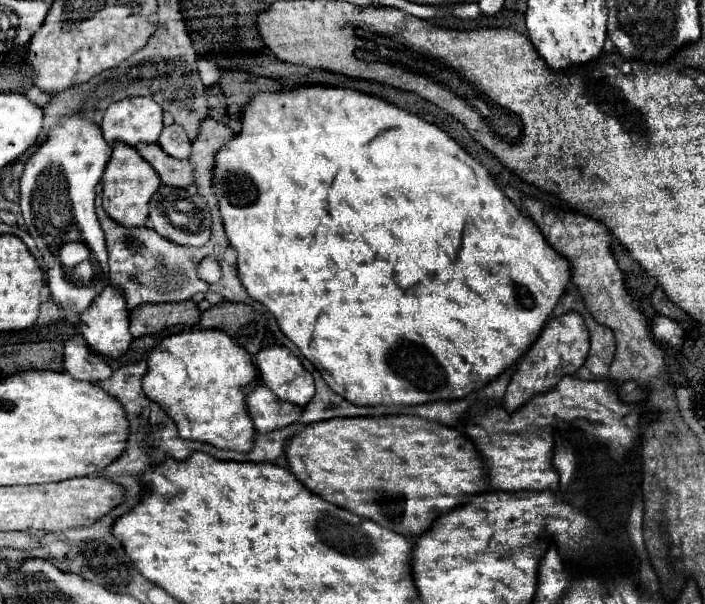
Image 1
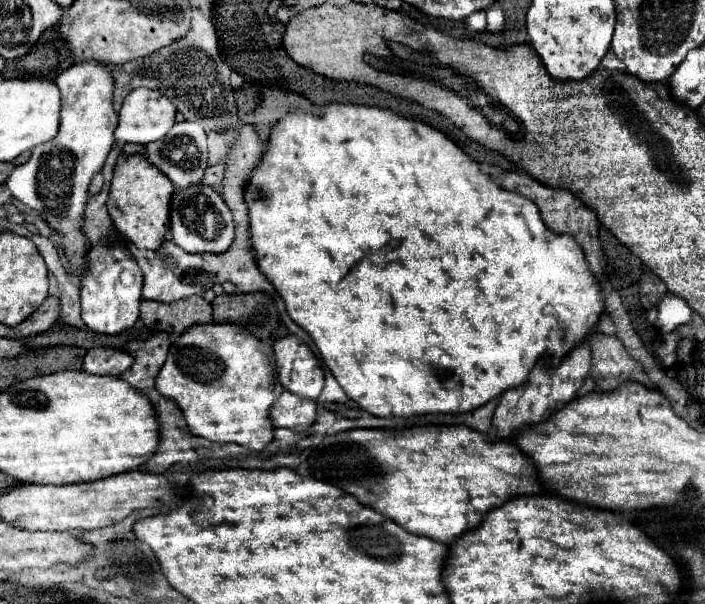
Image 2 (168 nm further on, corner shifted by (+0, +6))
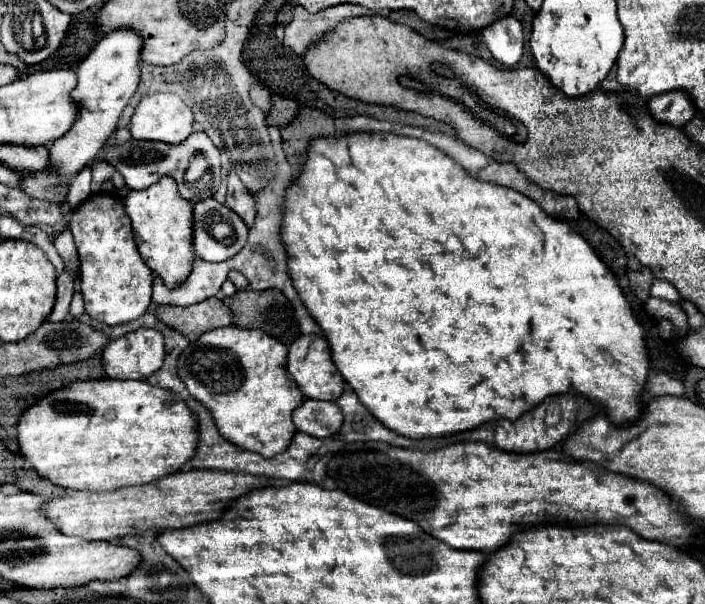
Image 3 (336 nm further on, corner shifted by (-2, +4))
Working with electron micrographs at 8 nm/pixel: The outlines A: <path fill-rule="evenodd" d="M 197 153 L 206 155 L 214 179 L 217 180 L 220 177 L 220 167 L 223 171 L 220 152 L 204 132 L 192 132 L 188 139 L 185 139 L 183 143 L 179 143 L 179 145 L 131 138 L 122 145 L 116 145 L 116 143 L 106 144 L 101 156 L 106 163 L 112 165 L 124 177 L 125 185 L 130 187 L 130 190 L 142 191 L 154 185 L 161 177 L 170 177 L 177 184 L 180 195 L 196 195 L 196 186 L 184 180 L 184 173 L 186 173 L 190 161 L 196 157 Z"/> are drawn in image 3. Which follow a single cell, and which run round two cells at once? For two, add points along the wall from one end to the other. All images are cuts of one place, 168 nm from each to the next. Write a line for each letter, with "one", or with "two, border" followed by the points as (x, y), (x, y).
A: one

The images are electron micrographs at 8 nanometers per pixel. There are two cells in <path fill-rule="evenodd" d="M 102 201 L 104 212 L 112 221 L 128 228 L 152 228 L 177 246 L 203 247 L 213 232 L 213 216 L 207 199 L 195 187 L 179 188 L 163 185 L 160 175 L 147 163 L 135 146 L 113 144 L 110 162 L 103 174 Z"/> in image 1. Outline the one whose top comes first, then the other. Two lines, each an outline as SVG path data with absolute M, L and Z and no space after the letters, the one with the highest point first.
M120 142L113 144L112 156L104 171L102 183L103 209L112 221L128 228L148 227L149 204L161 187L162 180L156 170L136 151L135 146Z
M162 184L149 204L147 226L161 237L169 239L169 242L176 243L177 246L198 248L208 244L211 239L213 218L207 199L203 199L195 187L179 188Z

